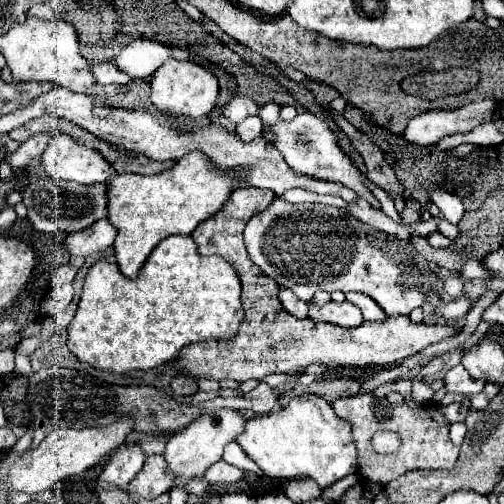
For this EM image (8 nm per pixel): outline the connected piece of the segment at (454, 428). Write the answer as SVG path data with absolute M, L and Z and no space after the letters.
M457 422L450 425L449 435L452 442L461 446L467 432L466 425L463 422Z

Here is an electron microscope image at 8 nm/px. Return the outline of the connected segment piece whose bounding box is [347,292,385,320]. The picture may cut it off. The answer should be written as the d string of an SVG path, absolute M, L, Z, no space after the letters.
M349 292L347 300L353 302L355 306L359 306L359 310L363 312L365 320L385 320L385 312L381 312L381 308L377 308L375 300L371 300L365 294L357 294L357 292Z

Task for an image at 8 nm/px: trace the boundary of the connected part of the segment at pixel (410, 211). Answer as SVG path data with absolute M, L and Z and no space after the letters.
M405 202L405 210L401 214L403 222L405 224L413 224L413 222L419 222L421 220L421 210L419 210L419 202Z

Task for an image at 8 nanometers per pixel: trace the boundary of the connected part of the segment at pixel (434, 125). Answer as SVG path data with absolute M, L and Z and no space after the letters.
M479 100L459 110L431 110L409 120L403 138L419 146L431 146L447 134L469 132L473 126L489 122L499 116L493 100Z

